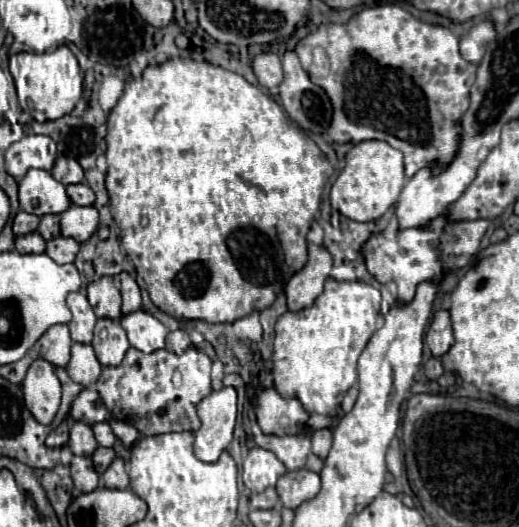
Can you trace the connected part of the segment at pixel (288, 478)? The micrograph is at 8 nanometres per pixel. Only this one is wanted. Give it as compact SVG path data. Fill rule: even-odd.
M305 468L287 472L277 480L277 494L279 494L281 504L285 508L293 508L293 510L301 502L313 498L319 492L319 488L321 488L319 474L309 472Z

